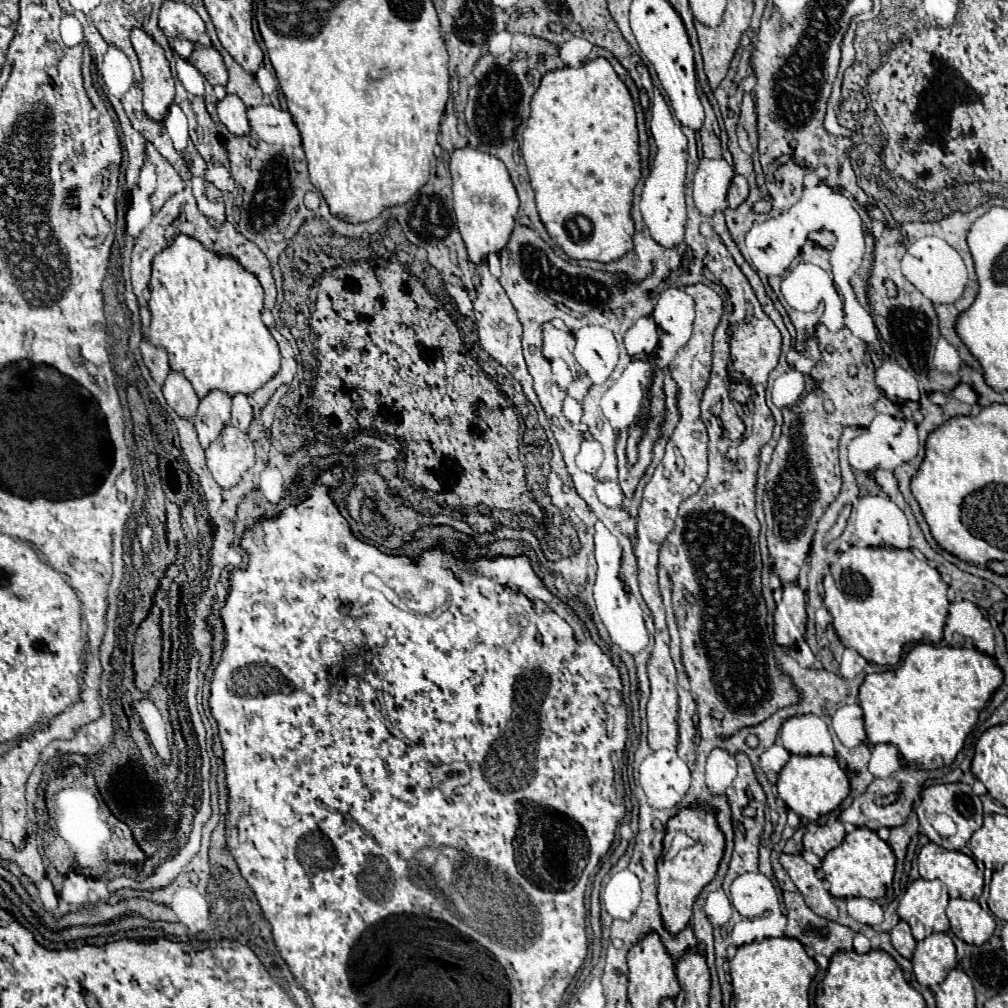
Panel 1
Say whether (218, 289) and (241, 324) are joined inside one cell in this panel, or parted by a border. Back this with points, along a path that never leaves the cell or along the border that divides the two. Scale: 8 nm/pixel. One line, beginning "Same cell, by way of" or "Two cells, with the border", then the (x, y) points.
Same cell, by way of (229, 305)

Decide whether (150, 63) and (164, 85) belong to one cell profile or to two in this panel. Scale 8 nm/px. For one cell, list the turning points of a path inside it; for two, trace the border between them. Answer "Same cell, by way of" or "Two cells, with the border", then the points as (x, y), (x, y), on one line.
Same cell, by way of (155, 75)

